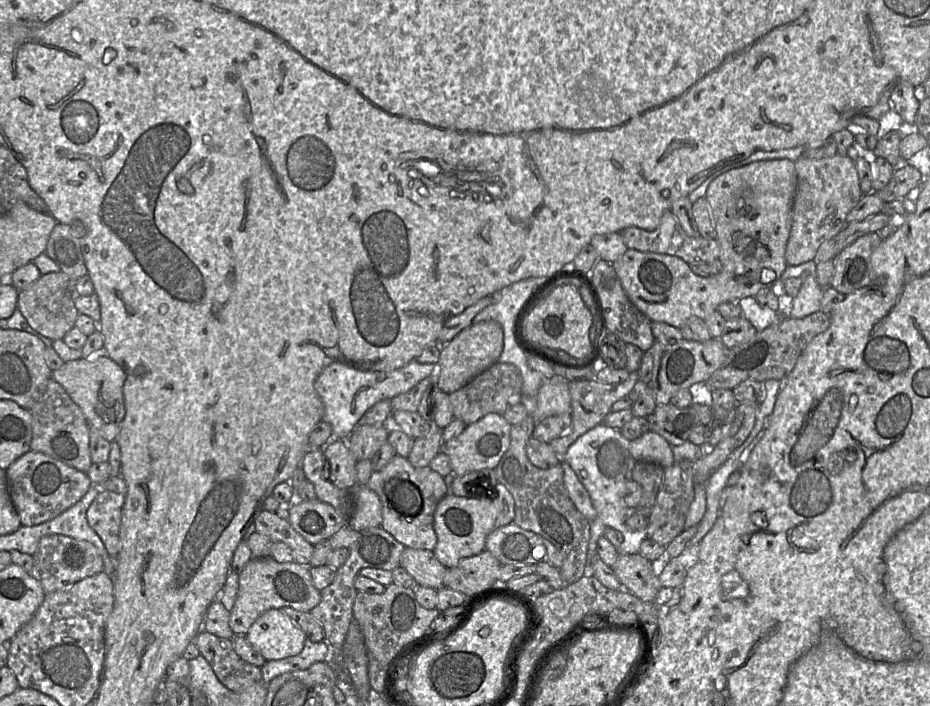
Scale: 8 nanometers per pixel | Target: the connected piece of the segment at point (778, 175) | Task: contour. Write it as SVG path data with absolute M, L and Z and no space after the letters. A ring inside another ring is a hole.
M769 159L760 160L749 163L740 168L734 168L718 175L709 185L706 192L706 199L710 204L712 210L712 217L714 221L714 228L716 231L716 240L720 245L720 261L722 263L722 270L717 275L710 275L708 277L702 277L696 275L690 264L685 262L683 259L668 255L660 254L655 252L642 252L635 249L627 248L626 252L613 263L615 272L621 282L621 285L630 299L630 301L642 312L644 313L652 322L662 322L670 326L681 328L685 321L690 317L698 317L702 320L708 318L717 307L724 302L737 302L746 297L755 297L760 290L771 289L773 284L781 277L786 266L788 265L785 258L786 245L788 242L789 234L792 226L792 207L794 204L794 197L797 188L797 171L795 167L795 162L789 159Z

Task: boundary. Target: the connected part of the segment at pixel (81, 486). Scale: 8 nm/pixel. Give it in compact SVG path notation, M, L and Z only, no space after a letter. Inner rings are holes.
M31 450L16 459L5 474L8 493L22 526L35 526L55 518L76 504L92 486L87 473Z

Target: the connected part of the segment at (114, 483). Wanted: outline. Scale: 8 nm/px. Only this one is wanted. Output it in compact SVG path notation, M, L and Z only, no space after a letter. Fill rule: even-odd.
M121 476L110 477L104 484L93 486L98 486L99 494L95 497L89 506L86 513L86 518L89 526L102 540L108 555L113 558L117 558L121 549L120 524L122 508L127 493L127 486Z

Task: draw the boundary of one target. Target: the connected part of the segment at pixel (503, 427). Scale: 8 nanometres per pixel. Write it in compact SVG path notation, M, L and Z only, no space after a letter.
M489 413L467 425L459 436L445 443L442 449L450 458L453 475L463 476L474 471L495 469L510 446L511 428L512 425L503 415L496 413Z

